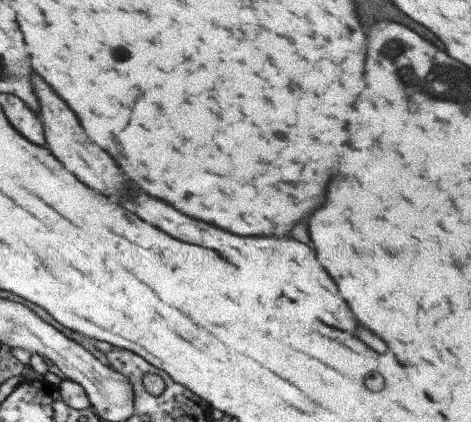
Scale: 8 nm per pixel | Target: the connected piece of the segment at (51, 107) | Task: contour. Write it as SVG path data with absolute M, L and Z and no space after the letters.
M36 74L30 76L30 84L32 84L32 92L36 94L38 104L40 104L38 118L42 122L42 132L46 136L46 148L52 152L52 156L68 172L72 172L80 182L88 184L90 188L98 190L100 194L104 194L104 196L118 196L118 198L122 196L124 200L130 200L128 190L126 190L128 182L122 182L126 178L118 172L118 166L114 164L114 160L104 150L100 150L96 144L92 144L86 138L86 134L82 132L76 116L68 110L68 106Z

